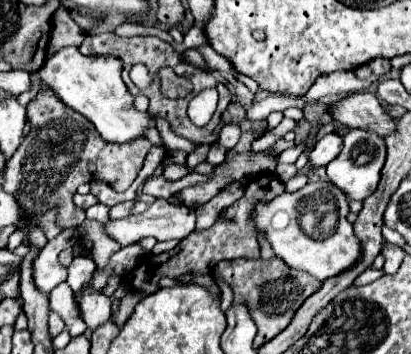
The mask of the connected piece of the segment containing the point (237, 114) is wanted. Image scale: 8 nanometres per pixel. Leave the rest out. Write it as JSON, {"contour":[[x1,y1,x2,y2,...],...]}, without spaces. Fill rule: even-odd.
{"contour":[[232,102,230,106,228,106,228,110,222,114,222,122,226,122,226,124,238,124,242,130,250,130,250,128,266,128,268,124,266,122,248,122,248,120,244,120,244,114,246,114,246,108,242,106,242,104,238,104,238,102]]}

